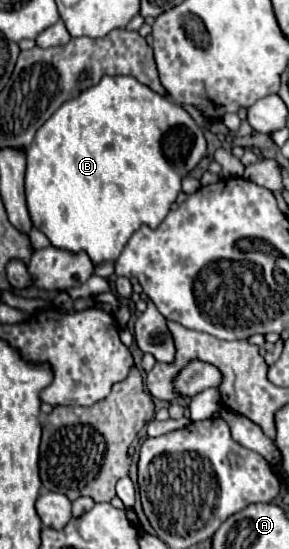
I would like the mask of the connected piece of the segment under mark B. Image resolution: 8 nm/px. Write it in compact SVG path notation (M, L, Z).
M103 76L101 82L65 102L37 130L27 156L25 194L33 226L41 230L55 248L79 254L87 252L95 266L115 262L133 232L141 226L157 228L171 210L181 180L199 164L207 152L203 130L171 100L149 90L133 76Z

